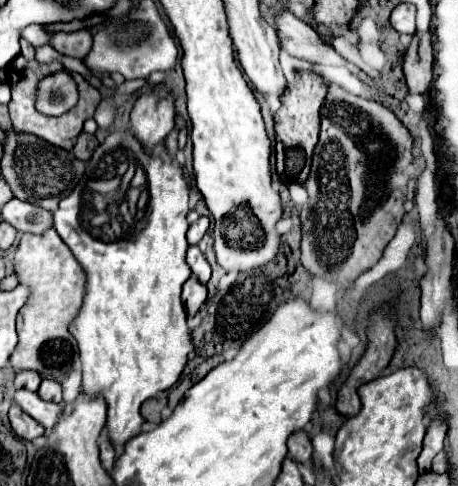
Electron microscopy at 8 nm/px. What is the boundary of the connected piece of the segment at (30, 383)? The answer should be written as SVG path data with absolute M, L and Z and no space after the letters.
M31 370L19 372L15 378L15 388L25 388L31 392L37 392L39 384L41 384L41 376L37 372L31 372Z

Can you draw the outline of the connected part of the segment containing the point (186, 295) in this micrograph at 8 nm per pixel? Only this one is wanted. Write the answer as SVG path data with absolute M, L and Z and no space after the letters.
M189 278L183 286L183 304L185 304L185 310L187 310L187 316L193 318L199 310L199 306L205 302L207 298L207 288L197 282L197 278Z

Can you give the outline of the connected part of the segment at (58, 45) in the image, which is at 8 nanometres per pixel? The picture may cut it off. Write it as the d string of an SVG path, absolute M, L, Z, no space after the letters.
M79 30L73 34L57 32L51 40L51 46L55 50L61 50L61 54L65 56L77 56L79 60L83 60L83 56L91 50L91 34L89 30Z

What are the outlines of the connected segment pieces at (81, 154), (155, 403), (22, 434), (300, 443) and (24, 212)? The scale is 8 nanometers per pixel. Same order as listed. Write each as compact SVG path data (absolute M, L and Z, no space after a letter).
M83 132L83 134L79 134L79 138L77 138L75 146L73 146L73 154L75 154L75 158L87 162L97 146L99 146L97 138L95 138L93 134L85 134L85 132Z
M159 394L155 398L149 398L145 402L145 406L141 408L141 416L145 418L145 422L149 424L159 424L161 422L161 410L167 406L167 396Z
M11 406L9 410L9 422L13 432L21 438L21 440L33 440L37 436L43 436L43 426L39 422L35 422L29 414L25 414L19 406Z
M297 430L289 436L287 440L287 448L289 448L289 456L295 458L297 462L305 462L311 464L311 456L313 456L313 446L311 446L311 438L307 436L307 432Z
M17 198L7 202L1 208L1 214L3 214L3 220L9 222L19 232L43 234L45 230L53 228L53 214L51 212L47 212L39 206L33 206L29 202L21 202Z

